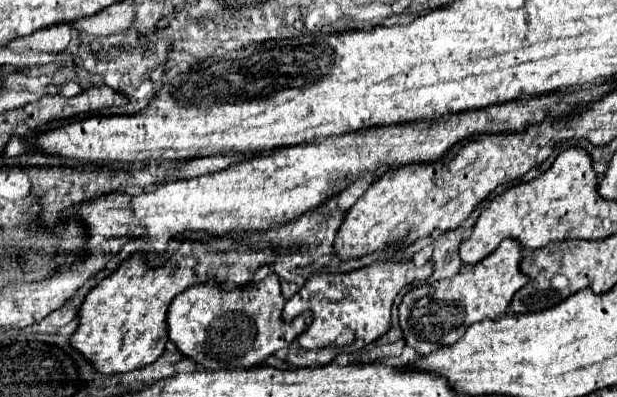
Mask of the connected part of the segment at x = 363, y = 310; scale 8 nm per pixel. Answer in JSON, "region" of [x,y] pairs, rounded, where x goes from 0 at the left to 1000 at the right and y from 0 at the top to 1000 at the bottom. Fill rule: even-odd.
{"region":[[[606,660],[593,675],[564,685],[564,690],[509,690],[489,725],[480,736],[460,771],[457,801],[476,806],[493,781],[506,786],[506,811],[493,841],[480,851],[483,882],[473,902],[489,922],[483,892],[506,882],[535,882],[541,877],[548,892],[571,892],[603,856],[616,851],[632,831],[632,776],[645,736],[668,715],[674,700],[694,700],[700,690],[700,665],[694,660],[684,675],[674,675],[668,660]]]}

